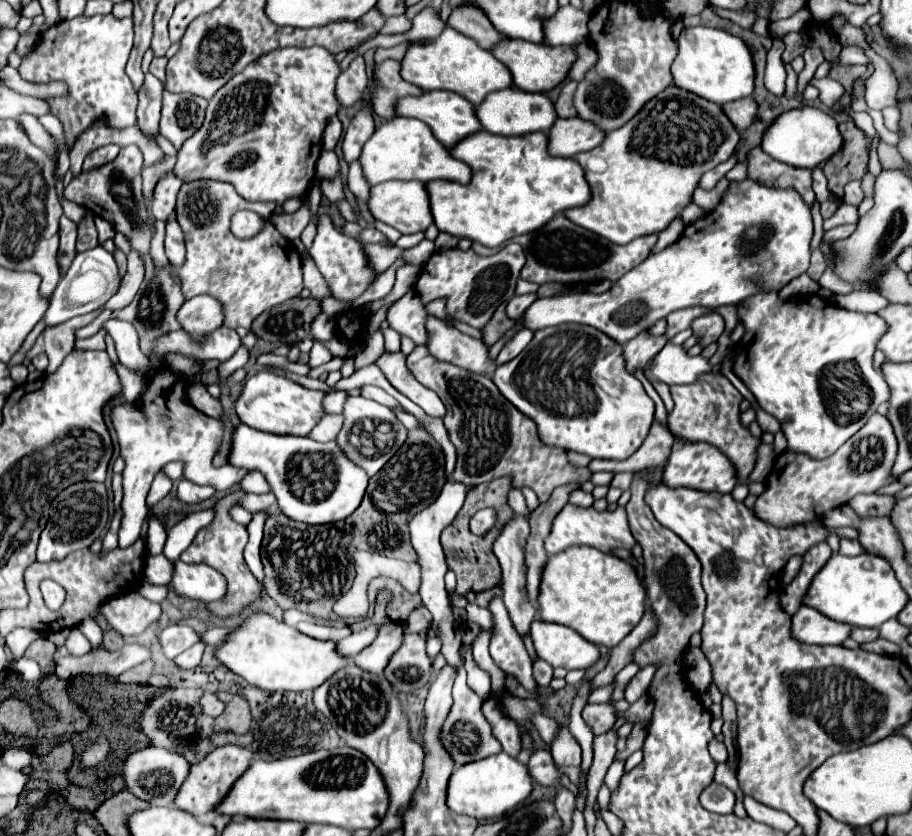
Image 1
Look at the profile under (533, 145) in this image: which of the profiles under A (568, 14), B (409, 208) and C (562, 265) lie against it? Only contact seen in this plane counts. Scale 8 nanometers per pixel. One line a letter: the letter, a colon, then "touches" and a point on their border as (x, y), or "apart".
A: apart
B: touches (428, 203)
C: touches (538, 227)

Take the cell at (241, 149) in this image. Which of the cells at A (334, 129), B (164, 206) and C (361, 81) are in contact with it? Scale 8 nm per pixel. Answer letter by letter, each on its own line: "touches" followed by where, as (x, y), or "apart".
A: touches (324, 129)
B: touches (177, 176)
C: touches (334, 91)

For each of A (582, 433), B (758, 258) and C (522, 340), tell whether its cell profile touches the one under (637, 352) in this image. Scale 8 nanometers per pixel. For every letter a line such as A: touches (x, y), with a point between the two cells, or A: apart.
A: touches (624, 360)
B: touches (637, 334)
C: apart

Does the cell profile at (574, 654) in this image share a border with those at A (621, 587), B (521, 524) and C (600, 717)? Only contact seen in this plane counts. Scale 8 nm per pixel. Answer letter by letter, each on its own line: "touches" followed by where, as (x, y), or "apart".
A: touches (571, 629)
B: touches (531, 624)
C: apart

